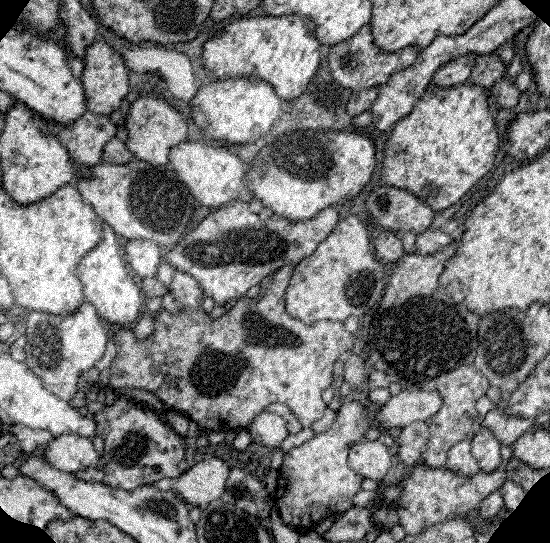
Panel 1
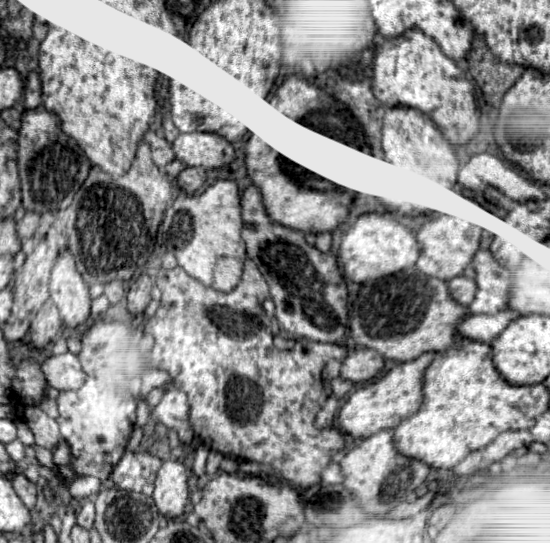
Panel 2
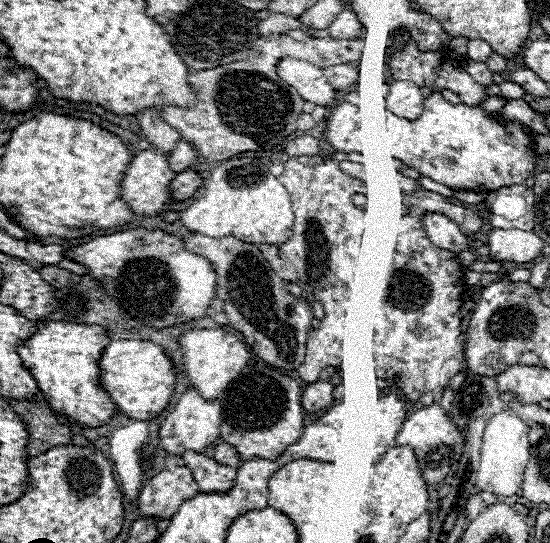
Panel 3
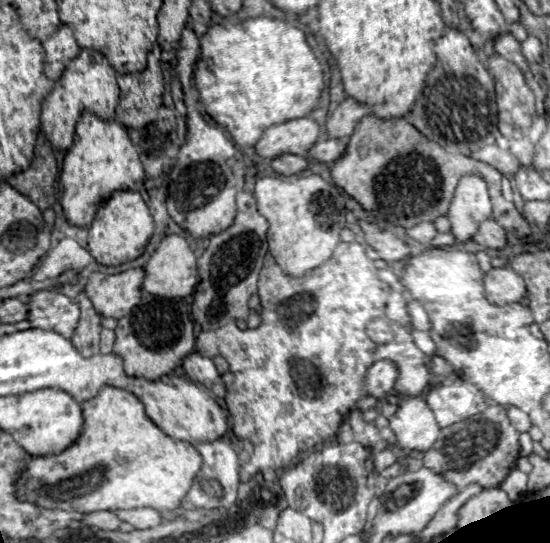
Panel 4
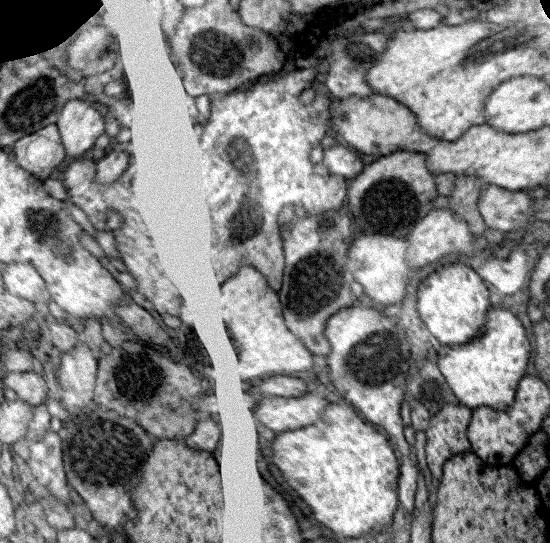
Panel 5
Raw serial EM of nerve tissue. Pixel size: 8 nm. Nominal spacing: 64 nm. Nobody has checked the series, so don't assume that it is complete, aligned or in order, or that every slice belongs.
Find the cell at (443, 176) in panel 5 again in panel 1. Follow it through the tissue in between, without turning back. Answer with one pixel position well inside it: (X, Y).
(115, 153)

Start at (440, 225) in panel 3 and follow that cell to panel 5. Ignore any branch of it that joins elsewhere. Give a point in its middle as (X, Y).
(112, 164)

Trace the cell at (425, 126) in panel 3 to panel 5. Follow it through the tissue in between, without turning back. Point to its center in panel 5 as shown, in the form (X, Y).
(16, 221)

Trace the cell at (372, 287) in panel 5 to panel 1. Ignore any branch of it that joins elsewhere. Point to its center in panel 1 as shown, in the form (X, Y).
(214, 176)

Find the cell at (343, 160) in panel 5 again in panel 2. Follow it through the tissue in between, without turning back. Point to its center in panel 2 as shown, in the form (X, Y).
(361, 366)

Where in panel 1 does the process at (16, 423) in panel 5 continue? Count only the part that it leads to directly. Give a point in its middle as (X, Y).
(540, 450)

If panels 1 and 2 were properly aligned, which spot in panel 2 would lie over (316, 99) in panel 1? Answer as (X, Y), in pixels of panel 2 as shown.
(355, 79)

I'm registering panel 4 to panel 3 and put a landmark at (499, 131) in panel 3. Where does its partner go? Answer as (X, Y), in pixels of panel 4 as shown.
(527, 367)

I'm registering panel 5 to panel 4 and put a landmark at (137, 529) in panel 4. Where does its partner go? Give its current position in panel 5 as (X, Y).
(429, 7)

